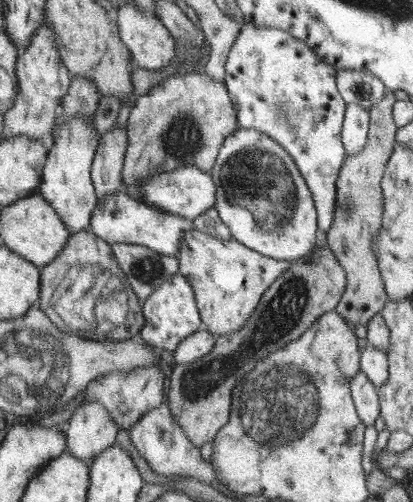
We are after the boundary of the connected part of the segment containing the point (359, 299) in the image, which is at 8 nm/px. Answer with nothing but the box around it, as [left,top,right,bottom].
[325,91,397,327]

